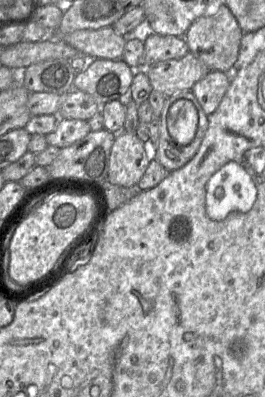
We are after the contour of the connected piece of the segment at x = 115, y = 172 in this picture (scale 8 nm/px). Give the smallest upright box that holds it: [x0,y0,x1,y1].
[107,130,151,187]

